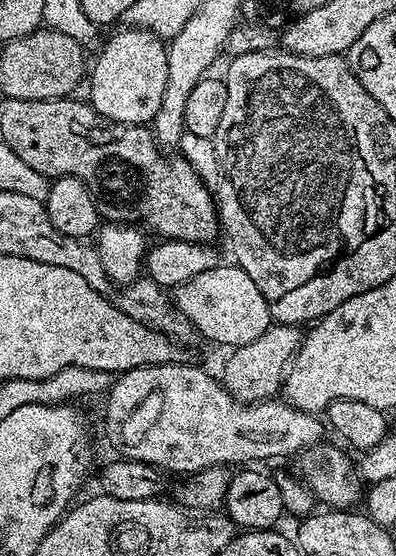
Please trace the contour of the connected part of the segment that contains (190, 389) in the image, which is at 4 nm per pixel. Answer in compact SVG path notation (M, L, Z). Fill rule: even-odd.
M168 362L164 366L139 366L133 370L119 375L106 394L108 403L104 406L104 430L108 433L108 438L112 441L112 446L117 450L115 452L121 459L132 459L134 461L145 462L146 465L152 465L164 472L173 470L176 474L184 474L183 476L191 476L200 470L205 470L211 466L231 467L231 462L244 462L240 464L260 464L263 458L288 458L300 453L301 450L317 445L321 441L320 438L326 434L326 426L323 421L315 414L308 414L305 410L295 410L289 402L283 400L265 400L255 404L247 402L237 402L230 396L230 392L224 389L223 385L217 379L212 379L206 371L200 366L184 366L185 364L177 364Z

